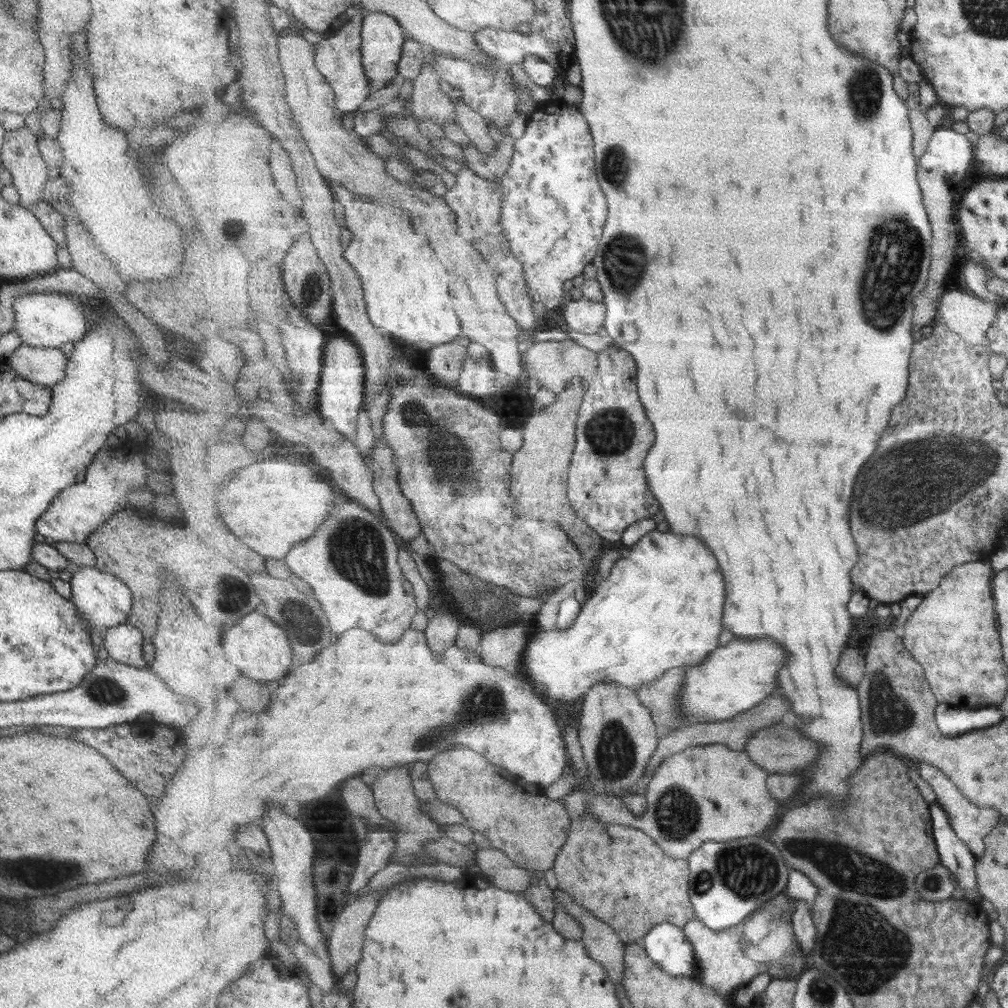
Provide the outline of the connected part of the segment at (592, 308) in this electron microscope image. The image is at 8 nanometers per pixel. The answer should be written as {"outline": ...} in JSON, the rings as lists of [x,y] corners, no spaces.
{"outline":[[[585,296],[566,302],[563,311],[567,325],[577,333],[598,334],[606,321],[604,303],[593,302]]]}

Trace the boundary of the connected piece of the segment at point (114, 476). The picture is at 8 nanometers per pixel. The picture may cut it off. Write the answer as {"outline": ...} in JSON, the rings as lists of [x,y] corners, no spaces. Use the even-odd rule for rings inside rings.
{"outline":[[[104,447],[93,457],[85,472],[83,482],[64,488],[40,514],[34,524],[37,534],[46,542],[84,543],[86,538],[113,513],[128,508],[126,494],[145,484],[147,465],[141,454],[131,456],[125,448]]]}

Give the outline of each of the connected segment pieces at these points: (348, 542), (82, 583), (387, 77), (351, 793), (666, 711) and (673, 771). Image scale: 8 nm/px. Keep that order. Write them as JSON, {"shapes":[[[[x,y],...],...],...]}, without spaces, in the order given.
{"shapes":[[[[343,495],[336,501],[332,514],[311,538],[297,544],[285,558],[292,572],[299,574],[315,590],[329,616],[329,624],[335,634],[343,634],[349,628],[365,628],[383,642],[397,642],[411,628],[418,606],[413,596],[412,582],[401,572],[397,556],[401,548],[400,538],[387,523],[356,499]]],[[[79,567],[72,570],[72,577],[68,581],[70,586],[70,601],[76,608],[76,613],[84,621],[88,632],[97,639],[101,632],[123,624],[130,614],[131,593],[118,578],[112,574],[97,570],[93,567]]],[[[369,12],[364,14],[362,38],[363,63],[370,88],[385,88],[398,73],[406,43],[404,27],[392,15]]],[[[361,776],[350,778],[341,787],[342,797],[353,817],[360,817],[372,826],[389,824],[376,805],[374,790],[369,787]]],[[[687,668],[668,670],[663,677],[645,683],[637,691],[662,734],[689,724],[681,713],[681,690],[685,690],[687,674]]],[[[705,744],[687,748],[684,752],[667,757],[657,768],[647,788],[648,808],[645,814],[635,816],[623,800],[607,793],[577,790],[567,795],[565,801],[571,822],[593,816],[599,823],[617,823],[636,827],[656,839],[673,858],[688,859],[690,854],[709,841],[727,842],[747,836],[764,836],[771,822],[778,823],[779,802],[767,788],[770,774],[763,766],[753,762],[746,751],[730,750],[725,744]]]]}

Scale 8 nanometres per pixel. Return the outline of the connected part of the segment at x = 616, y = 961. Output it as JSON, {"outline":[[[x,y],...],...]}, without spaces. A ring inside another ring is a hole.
{"outline":[[[557,888],[553,895],[556,902],[582,927],[581,941],[586,946],[589,956],[603,964],[614,983],[621,983],[624,986],[626,948],[625,942],[619,938],[616,930],[610,924],[593,916],[592,912],[582,907],[564,890]]]}

